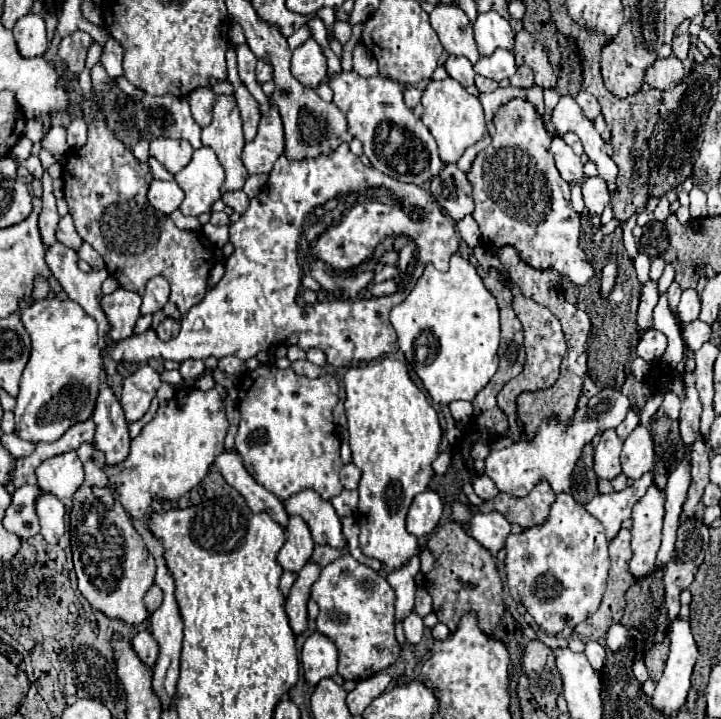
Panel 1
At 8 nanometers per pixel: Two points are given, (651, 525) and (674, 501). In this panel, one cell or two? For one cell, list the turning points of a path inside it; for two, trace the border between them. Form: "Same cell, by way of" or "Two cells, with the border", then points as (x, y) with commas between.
Two cells, with the border (657, 568), (656, 557), (661, 545), (662, 525), (664, 522), (665, 515), (664, 505), (666, 498), (664, 491)

